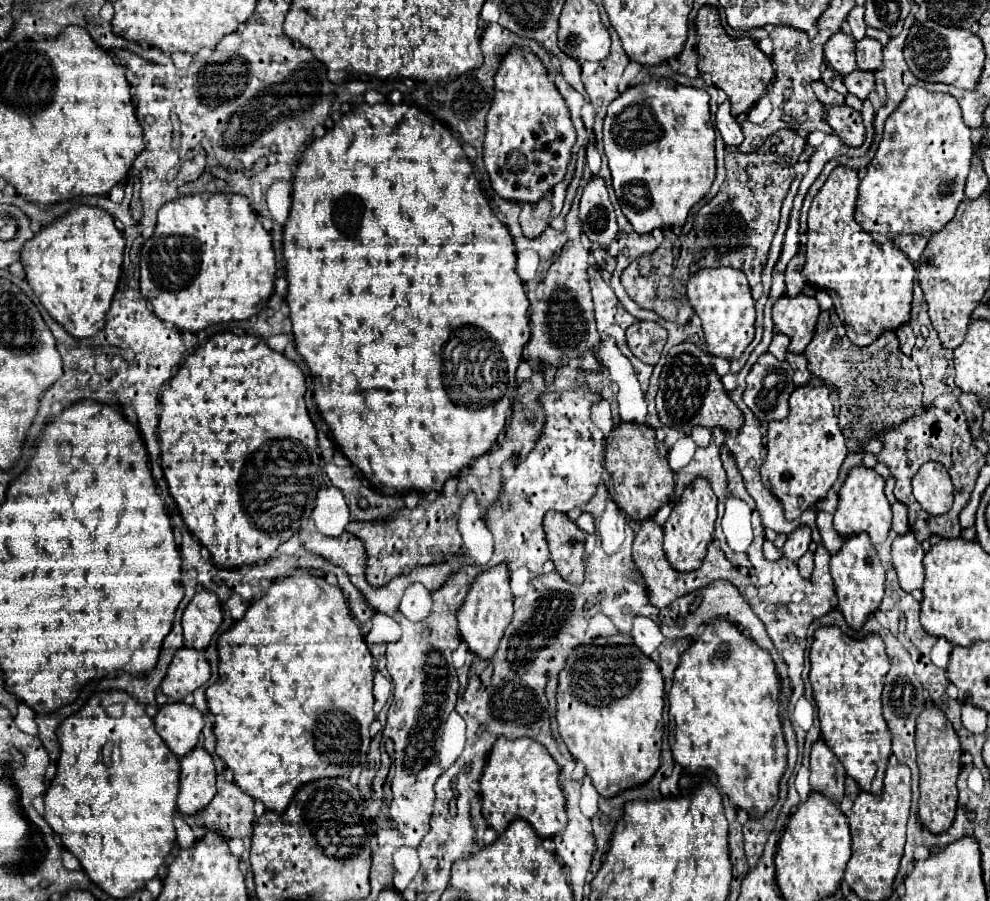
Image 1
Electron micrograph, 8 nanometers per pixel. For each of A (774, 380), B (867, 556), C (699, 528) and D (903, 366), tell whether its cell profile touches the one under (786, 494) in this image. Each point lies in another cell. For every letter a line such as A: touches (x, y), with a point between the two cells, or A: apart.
A: touches (788, 408)
B: apart
C: apart
D: touches (838, 404)

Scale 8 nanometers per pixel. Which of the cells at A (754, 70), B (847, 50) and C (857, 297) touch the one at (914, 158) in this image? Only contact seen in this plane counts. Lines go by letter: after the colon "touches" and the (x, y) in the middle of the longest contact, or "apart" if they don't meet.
A: apart
B: apart
C: touches (855, 219)

